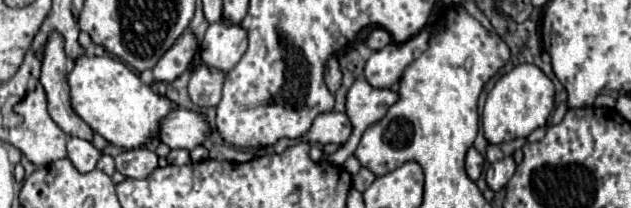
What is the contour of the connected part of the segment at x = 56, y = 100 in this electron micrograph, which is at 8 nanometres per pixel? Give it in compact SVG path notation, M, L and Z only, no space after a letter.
M53 34L41 66L41 84L47 92L49 114L69 136L91 140L93 130L81 118L77 118L77 114L73 114L73 108L69 106L69 84L65 82L65 74L67 56L63 50L63 38L59 34Z

